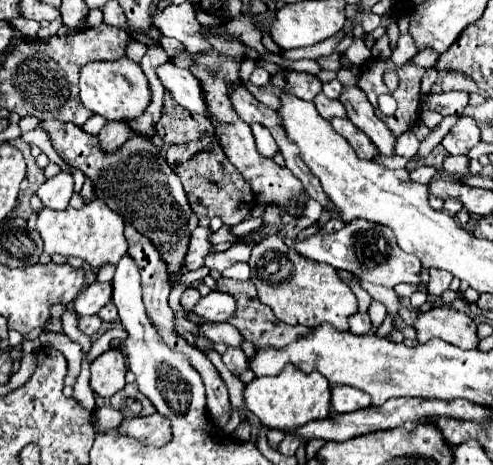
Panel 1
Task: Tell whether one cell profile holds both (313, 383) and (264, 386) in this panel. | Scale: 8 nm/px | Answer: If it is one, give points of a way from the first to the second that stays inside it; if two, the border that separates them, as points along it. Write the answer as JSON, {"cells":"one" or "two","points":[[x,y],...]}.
{"cells":"one","points":[[289,382]]}

